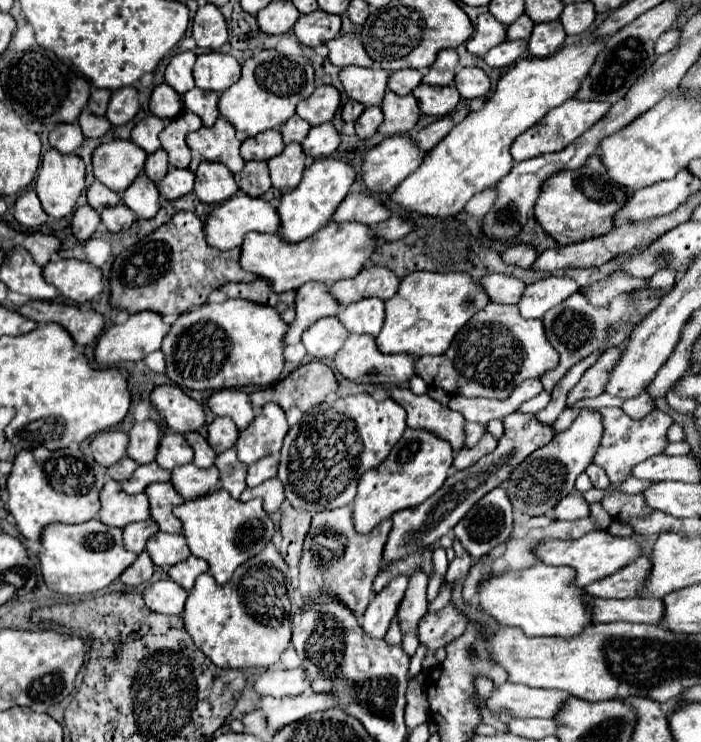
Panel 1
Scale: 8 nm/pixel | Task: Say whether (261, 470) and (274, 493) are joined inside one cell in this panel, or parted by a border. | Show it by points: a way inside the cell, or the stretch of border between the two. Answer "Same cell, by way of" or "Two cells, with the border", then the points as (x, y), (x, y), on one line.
Two cells, with the border (247, 487), (254, 488), (258, 485), (261, 485), (262, 483), (264, 483), (264, 481), (267, 481), (268, 479), (273, 479), (274, 477), (277, 477)

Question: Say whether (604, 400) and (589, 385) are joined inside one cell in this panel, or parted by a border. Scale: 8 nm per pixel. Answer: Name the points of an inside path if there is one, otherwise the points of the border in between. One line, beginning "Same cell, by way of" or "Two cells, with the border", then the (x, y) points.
Two cells, with the border (573, 408), (573, 406), (576, 403), (579, 403), (584, 399), (598, 397), (598, 395), (601, 395), (604, 392)

